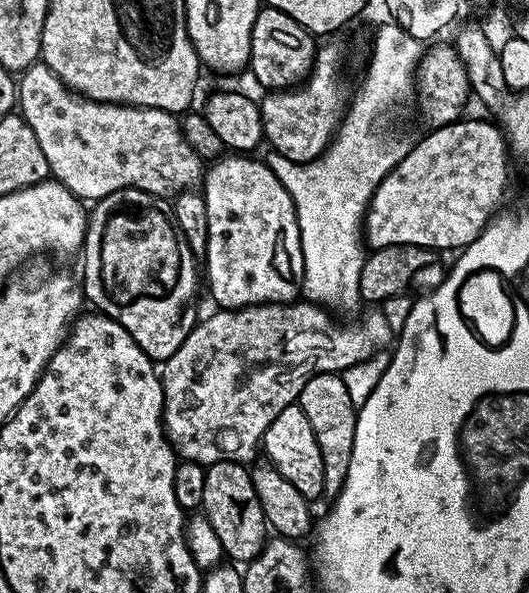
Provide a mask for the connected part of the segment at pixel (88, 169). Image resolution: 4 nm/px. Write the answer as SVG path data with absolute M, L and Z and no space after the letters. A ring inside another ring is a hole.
M38 63L20 74L19 113L31 131L35 131L35 139L39 139L39 147L49 164L52 180L70 189L82 202L102 201L108 193L120 189L141 189L145 193L168 198L202 184L203 159L187 143L180 120L167 111L90 101L88 97L68 89L59 75L51 71L51 67Z

